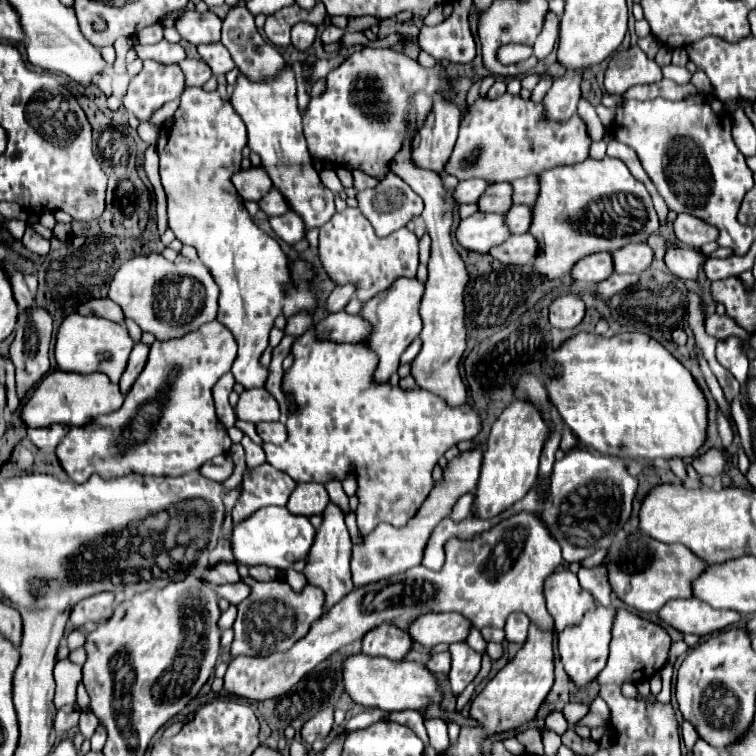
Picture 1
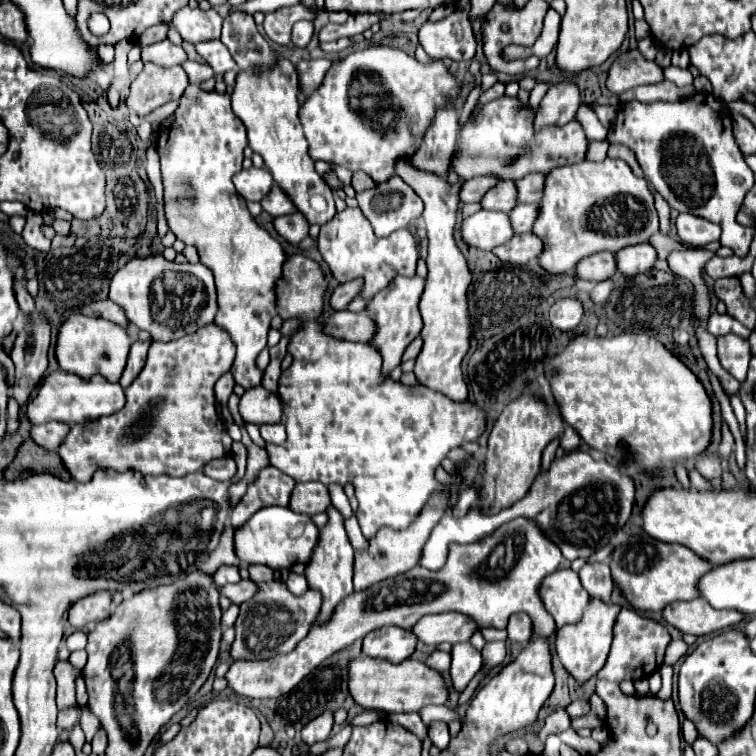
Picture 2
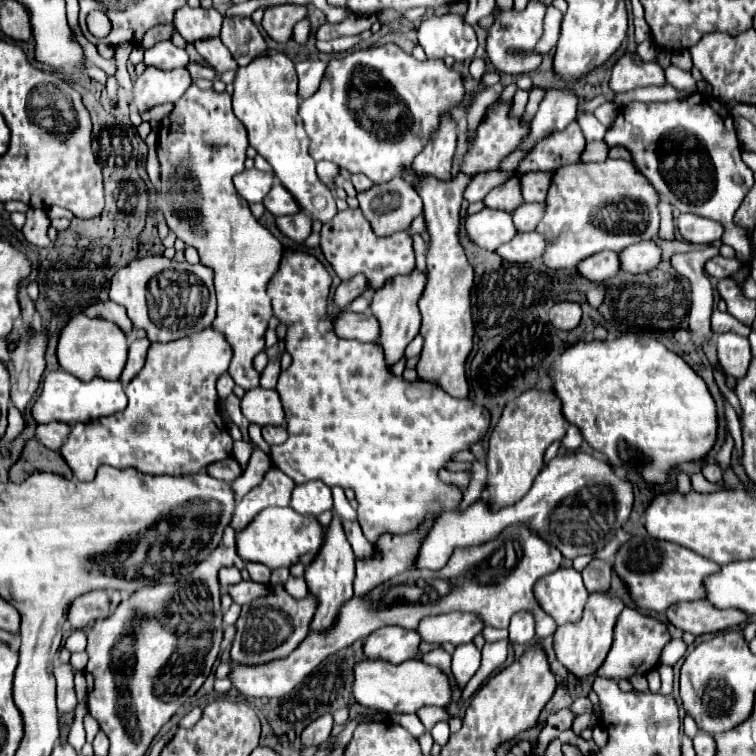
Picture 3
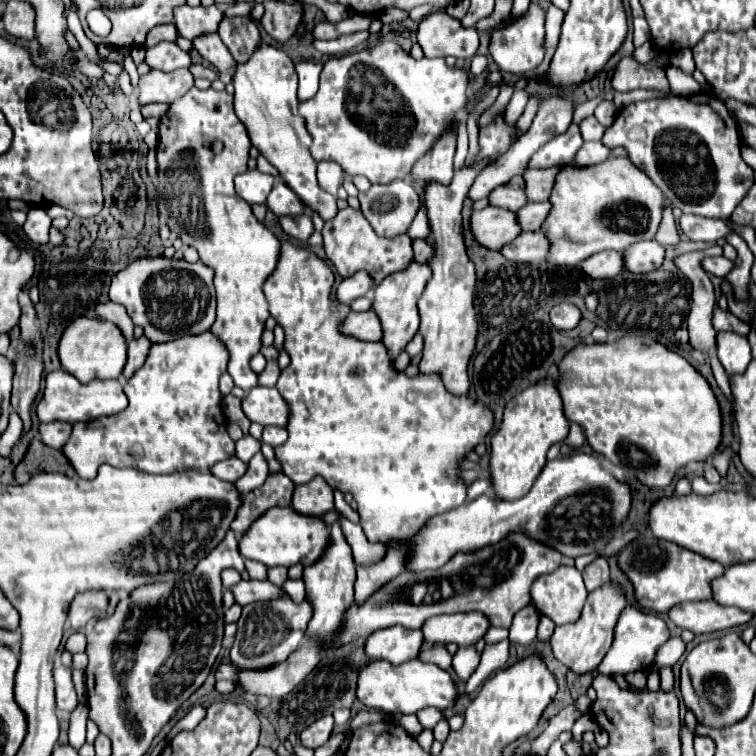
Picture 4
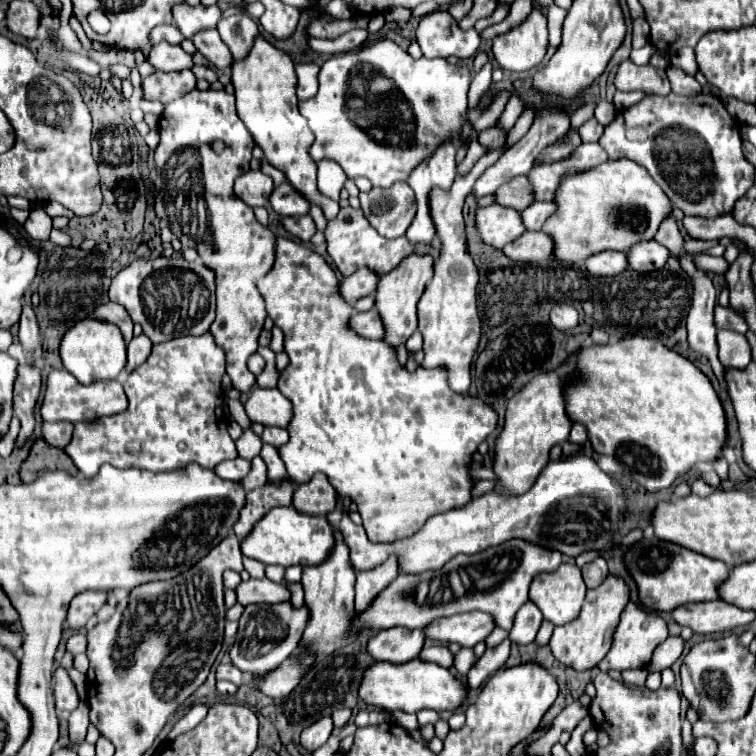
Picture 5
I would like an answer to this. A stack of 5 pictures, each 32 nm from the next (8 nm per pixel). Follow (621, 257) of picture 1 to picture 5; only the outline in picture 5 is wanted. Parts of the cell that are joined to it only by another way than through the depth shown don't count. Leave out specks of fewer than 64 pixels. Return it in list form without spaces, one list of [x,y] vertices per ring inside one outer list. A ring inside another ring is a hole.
[[[656,240],[634,244],[628,252],[628,268],[636,272],[654,272],[664,266],[668,260],[668,248],[658,244]]]

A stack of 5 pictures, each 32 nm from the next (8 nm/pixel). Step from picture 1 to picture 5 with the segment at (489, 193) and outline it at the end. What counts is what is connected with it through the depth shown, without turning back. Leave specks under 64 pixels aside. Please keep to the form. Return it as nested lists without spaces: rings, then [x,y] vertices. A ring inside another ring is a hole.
[[[516,176],[508,184],[502,184],[494,192],[494,198],[496,198],[496,204],[506,206],[506,208],[514,208],[514,210],[522,210],[524,206],[534,202],[526,176]]]

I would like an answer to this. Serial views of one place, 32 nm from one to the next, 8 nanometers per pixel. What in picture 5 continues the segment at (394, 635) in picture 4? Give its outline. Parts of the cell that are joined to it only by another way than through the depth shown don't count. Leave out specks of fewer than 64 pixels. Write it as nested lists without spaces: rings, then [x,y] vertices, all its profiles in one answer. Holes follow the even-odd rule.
[[[386,628],[378,630],[368,640],[368,654],[374,660],[386,660],[392,664],[408,662],[418,658],[424,646],[422,630],[408,628]]]

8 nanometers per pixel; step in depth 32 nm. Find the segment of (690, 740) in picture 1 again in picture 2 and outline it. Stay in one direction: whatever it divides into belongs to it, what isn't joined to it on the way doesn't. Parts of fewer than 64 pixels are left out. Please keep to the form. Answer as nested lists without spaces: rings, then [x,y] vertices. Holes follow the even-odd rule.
[[[685,719],[681,725],[681,730],[685,741],[692,746],[698,736],[698,731],[696,730],[693,722]]]

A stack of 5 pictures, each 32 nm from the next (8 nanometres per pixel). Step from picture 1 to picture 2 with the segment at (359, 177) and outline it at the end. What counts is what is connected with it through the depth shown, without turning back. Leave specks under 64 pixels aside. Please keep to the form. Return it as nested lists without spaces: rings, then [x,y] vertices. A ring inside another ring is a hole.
[[[354,172],[354,176],[352,176],[352,186],[354,186],[356,192],[362,192],[362,190],[366,190],[366,188],[374,188],[376,182],[372,182],[372,178],[370,178],[368,174],[364,174],[364,172]]]

